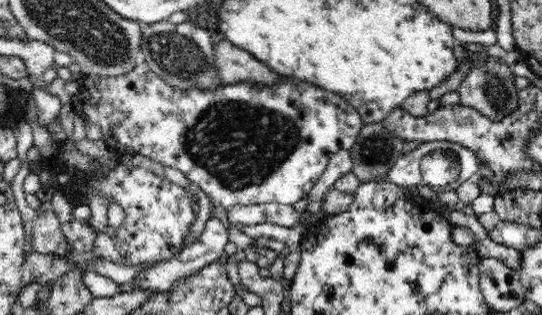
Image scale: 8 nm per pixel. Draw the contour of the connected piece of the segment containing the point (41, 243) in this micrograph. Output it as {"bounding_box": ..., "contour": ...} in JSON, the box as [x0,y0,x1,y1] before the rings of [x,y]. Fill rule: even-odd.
{"bounding_box":[32,209,63,254],"contour":[[[53,209],[40,213],[32,227],[32,248],[35,253],[53,254],[63,242],[62,224]]]}

